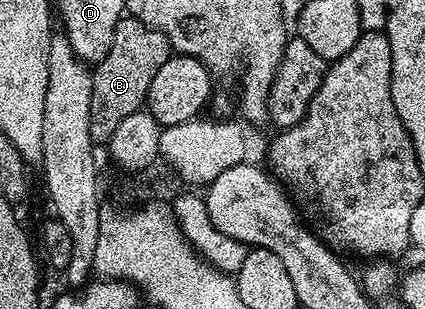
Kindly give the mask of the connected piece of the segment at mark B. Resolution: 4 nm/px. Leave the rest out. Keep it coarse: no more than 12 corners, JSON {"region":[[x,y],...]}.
{"region":[[121,17],[92,71],[90,140],[108,143],[144,107],[171,47]]}

